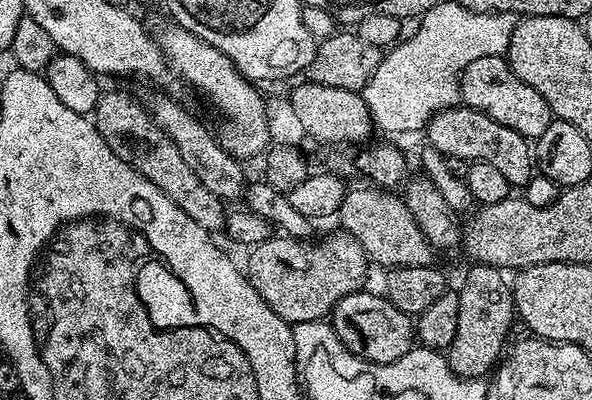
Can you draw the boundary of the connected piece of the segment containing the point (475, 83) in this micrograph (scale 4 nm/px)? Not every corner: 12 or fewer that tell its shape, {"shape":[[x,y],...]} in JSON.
{"shape":[[507,57],[466,64],[460,102],[529,140],[552,109]]}

